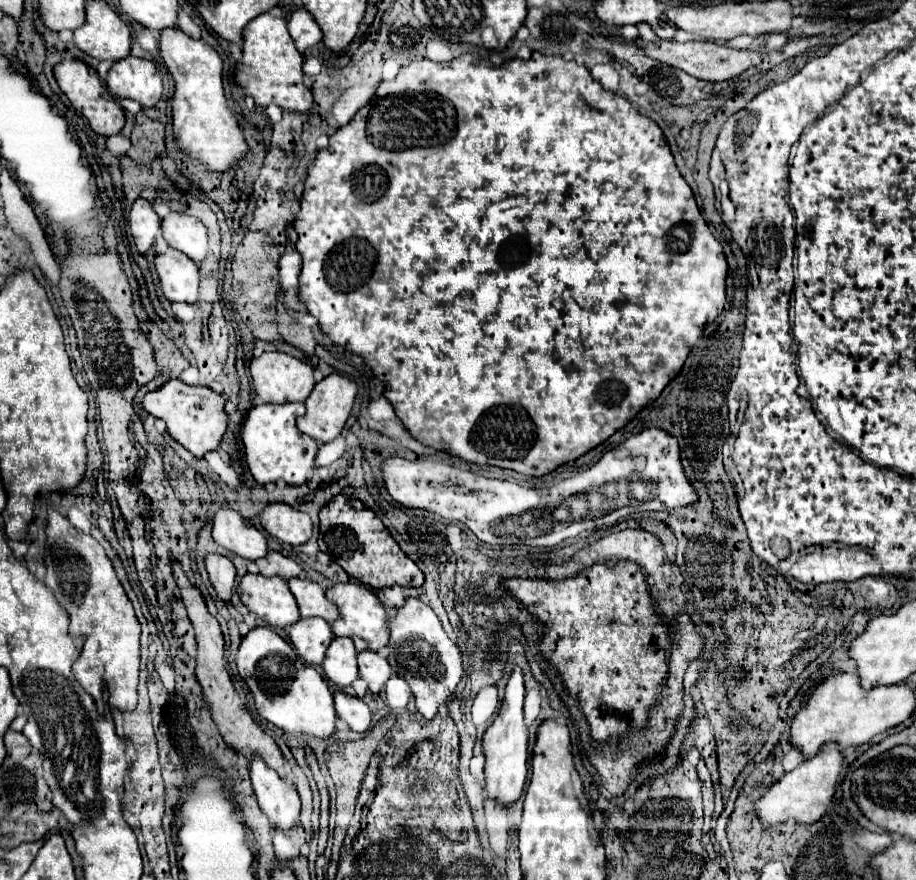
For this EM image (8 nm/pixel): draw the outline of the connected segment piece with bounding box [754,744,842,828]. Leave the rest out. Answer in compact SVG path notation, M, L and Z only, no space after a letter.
M824 744L818 754L806 762L802 762L796 770L784 774L778 782L774 782L756 802L756 816L762 822L762 828L770 828L788 820L794 820L798 824L814 824L822 818L822 814L828 810L828 804L832 802L832 796L836 792L836 782L842 772L842 754L836 744Z

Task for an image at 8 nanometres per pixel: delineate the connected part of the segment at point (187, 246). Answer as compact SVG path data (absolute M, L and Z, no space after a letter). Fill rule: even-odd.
M170 212L162 218L162 236L172 248L190 256L196 264L206 258L208 236L206 226L198 218L182 212Z

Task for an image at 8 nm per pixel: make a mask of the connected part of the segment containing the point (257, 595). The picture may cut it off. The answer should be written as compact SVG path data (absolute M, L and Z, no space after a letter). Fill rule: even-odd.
M246 574L240 584L238 584L238 594L240 594L240 600L242 604L254 612L256 616L260 616L264 622L268 622L270 626L276 626L276 628L288 628L292 626L296 620L300 620L300 614L298 614L298 608L296 608L296 600L288 588L288 584L278 578L278 576L272 576L272 578L266 578L262 574Z

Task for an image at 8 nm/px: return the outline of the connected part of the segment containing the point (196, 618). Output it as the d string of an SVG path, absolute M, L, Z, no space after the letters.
M172 558L172 570L174 570L174 578L176 578L176 584L182 592L182 602L188 610L188 618L194 626L194 634L196 634L196 644L198 644L198 654L196 654L196 678L202 686L202 692L204 692L204 698L206 698L206 704L210 708L210 714L212 714L212 720L216 722L218 730L220 730L220 736L224 738L224 742L236 750L242 752L242 756L250 758L254 754L262 756L266 760L266 764L270 768L274 768L282 778L286 776L286 768L284 768L284 758L282 758L282 752L280 748L276 746L274 738L268 736L250 716L250 712L246 710L246 706L242 704L240 696L236 694L234 686L232 686L232 678L226 670L226 662L224 662L224 636L222 636L222 630L220 630L220 624L218 620L208 612L206 608L206 602L200 594L200 590L186 578L186 574L182 572L178 560Z

